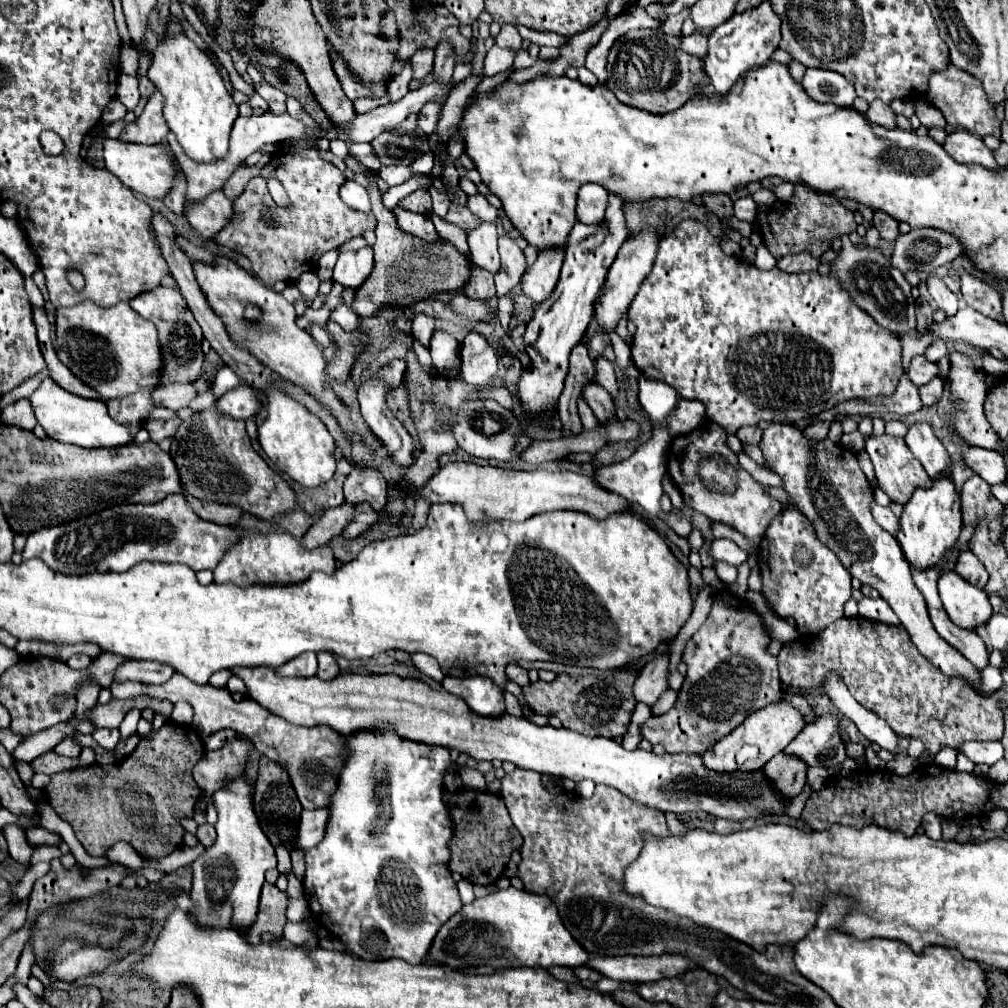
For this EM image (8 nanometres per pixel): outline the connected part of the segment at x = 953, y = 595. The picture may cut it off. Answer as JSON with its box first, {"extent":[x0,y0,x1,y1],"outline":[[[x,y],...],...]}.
{"extent":[939,570,993,628],"outline":[[[955,570],[941,574],[939,596],[951,620],[961,628],[977,628],[993,614],[987,592],[969,584],[963,576],[957,576]]]}

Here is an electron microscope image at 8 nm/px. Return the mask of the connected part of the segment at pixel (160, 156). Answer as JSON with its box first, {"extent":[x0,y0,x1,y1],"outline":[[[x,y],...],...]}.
{"extent":[103,138,175,198],"outline":[[[105,138],[103,152],[105,152],[105,168],[131,190],[149,198],[163,198],[171,190],[175,178],[175,166],[171,164],[171,156],[167,148],[163,148],[161,144],[145,146],[145,144],[125,142],[119,138]]]}

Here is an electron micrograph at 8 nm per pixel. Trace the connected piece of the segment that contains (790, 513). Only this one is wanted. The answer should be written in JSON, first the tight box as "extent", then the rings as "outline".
{"extent":[759,508,851,634],"outline":[[[783,508],[765,532],[761,554],[765,554],[759,558],[763,576],[761,594],[777,616],[795,618],[797,628],[807,626],[809,634],[823,632],[829,624],[845,616],[843,608],[851,598],[851,574],[837,556],[817,540],[813,526],[801,512]]]}

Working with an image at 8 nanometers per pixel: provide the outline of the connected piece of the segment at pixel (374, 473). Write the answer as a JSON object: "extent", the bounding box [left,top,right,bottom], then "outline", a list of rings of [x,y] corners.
{"extent":[343,468,387,512],"outline":[[[353,468],[343,486],[347,502],[369,502],[377,512],[387,506],[387,480],[377,468]]]}

